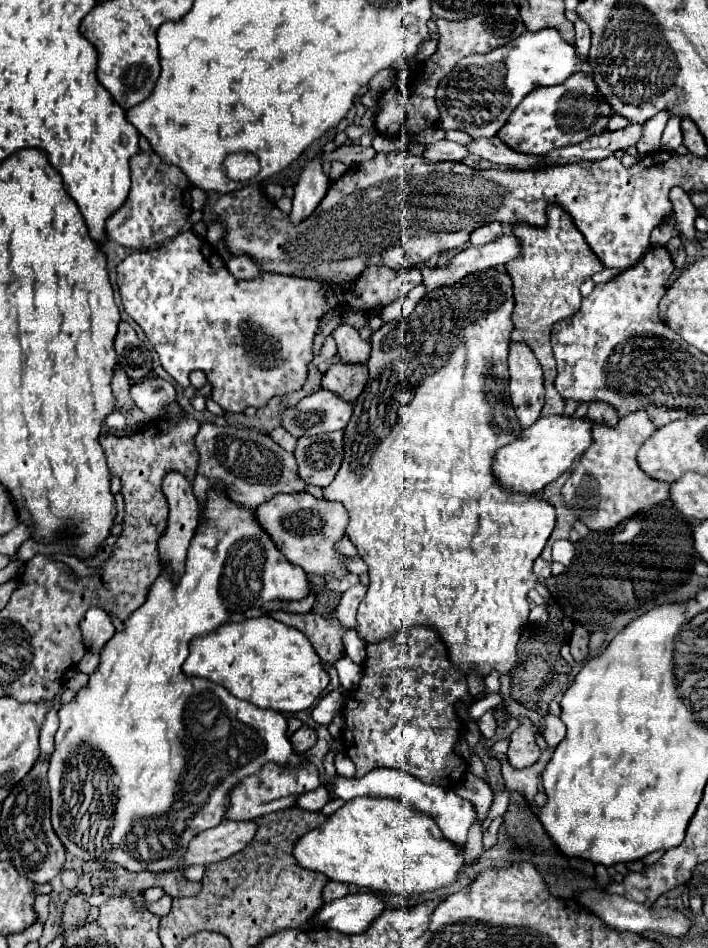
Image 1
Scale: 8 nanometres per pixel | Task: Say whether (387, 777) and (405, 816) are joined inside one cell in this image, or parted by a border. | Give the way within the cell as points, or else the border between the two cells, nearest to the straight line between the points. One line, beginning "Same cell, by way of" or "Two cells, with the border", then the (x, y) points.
Two cells, with the border (354, 800), (361, 797), (401, 800), (408, 803), (414, 810), (424, 813), (426, 816), (431, 816), (442, 832)

